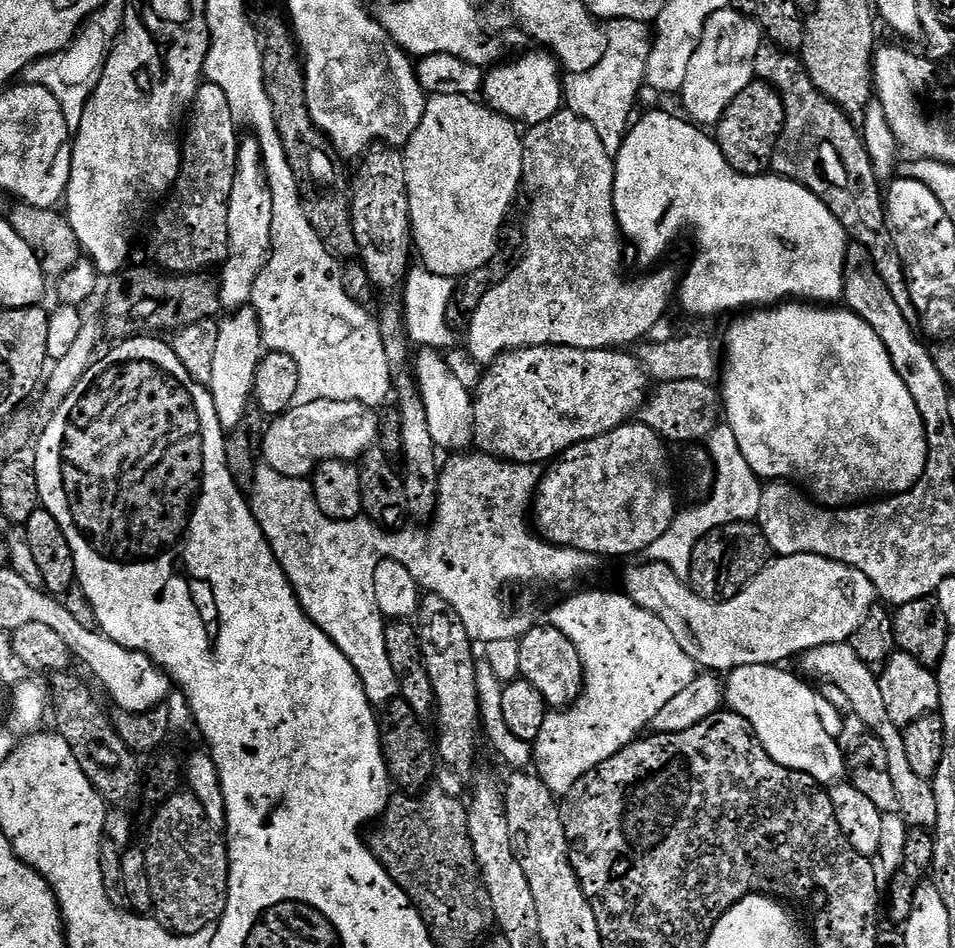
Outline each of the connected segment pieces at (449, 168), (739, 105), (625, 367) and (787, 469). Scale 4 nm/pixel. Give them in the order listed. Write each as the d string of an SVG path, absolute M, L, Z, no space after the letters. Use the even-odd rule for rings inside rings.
M434 96L425 103L424 113L416 124L415 130L411 133L406 143L403 145L402 164L398 166L398 171L403 175L403 185L406 191L406 202L408 206L410 242L420 256L426 272L432 272L438 276L447 278L468 278L479 270L483 264L488 264L492 260L492 255L496 252L496 239L500 236L500 227L504 224L504 219L508 216L508 206L512 202L516 191L522 188L524 178L524 148L521 133L517 125L499 112L492 111L491 108L483 103L475 104L475 99L467 96Z
M753 82L746 86L746 90L742 90L742 94L738 94L738 98L734 98L734 102L730 102L724 117L715 125L714 139L735 172L741 176L758 176L769 167L783 126L781 97L767 83Z
M525 348L497 357L474 389L474 424L479 438L489 440L486 452L498 461L540 466L543 460L555 461L576 444L629 423L635 417L632 415L643 409L650 381L641 365L624 355L628 354L616 350Z
M788 304L785 308L772 308L769 312L744 316L728 328L728 364L726 360L722 368L722 412L726 417L726 424L728 420L732 427L730 436L738 449L739 459L744 459L749 470L754 475L761 476L764 482L795 482L817 505L829 510L843 510L873 498L891 498L899 496L901 492L908 492L922 478L928 461L924 420L918 414L910 390L906 390L906 386L898 378L888 358L888 351L861 316L851 310L843 311L823 312L820 308L799 308L796 304Z

